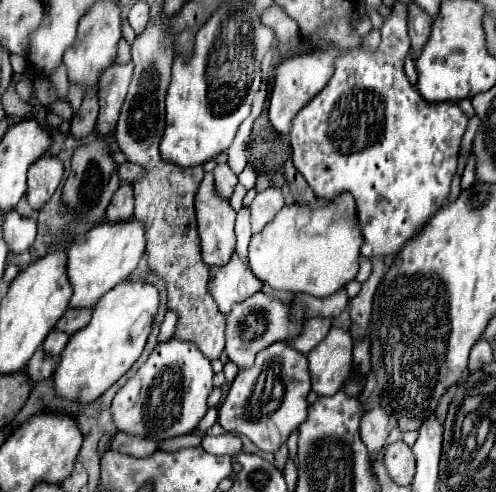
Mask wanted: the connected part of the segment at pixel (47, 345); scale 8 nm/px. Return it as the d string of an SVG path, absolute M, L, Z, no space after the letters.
M52 329L52 331L48 333L48 337L44 339L42 349L44 349L48 355L52 355L52 357L60 357L60 353L64 351L68 339L70 339L70 335L66 335L66 333L58 331L58 329Z

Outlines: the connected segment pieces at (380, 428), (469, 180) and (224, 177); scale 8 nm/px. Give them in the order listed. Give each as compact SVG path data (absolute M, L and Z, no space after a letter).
M376 405L364 419L360 425L360 435L364 445L368 447L370 455L376 455L388 437L388 413L384 409L380 409L380 405Z
M470 153L470 155L468 155L466 169L464 169L464 173L462 173L462 189L468 189L474 181L476 181L476 155Z
M216 165L216 169L214 169L212 173L214 173L214 185L216 185L216 191L220 193L220 197L228 199L228 197L232 195L234 185L238 183L238 177L230 171L228 165Z

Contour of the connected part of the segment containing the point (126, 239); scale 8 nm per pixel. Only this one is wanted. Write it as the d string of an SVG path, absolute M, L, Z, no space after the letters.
M126 219L118 223L98 223L90 231L78 235L68 247L68 277L74 287L70 307L94 307L96 301L116 287L120 281L136 269L140 257L146 251L146 229L144 223L136 219Z

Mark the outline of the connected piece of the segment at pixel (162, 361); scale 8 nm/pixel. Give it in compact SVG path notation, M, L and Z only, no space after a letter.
M176 337L158 343L148 361L114 395L110 407L114 423L118 431L156 441L188 435L198 427L208 411L206 399L214 389L212 379L212 365L206 355L196 347L196 343L180 341Z

